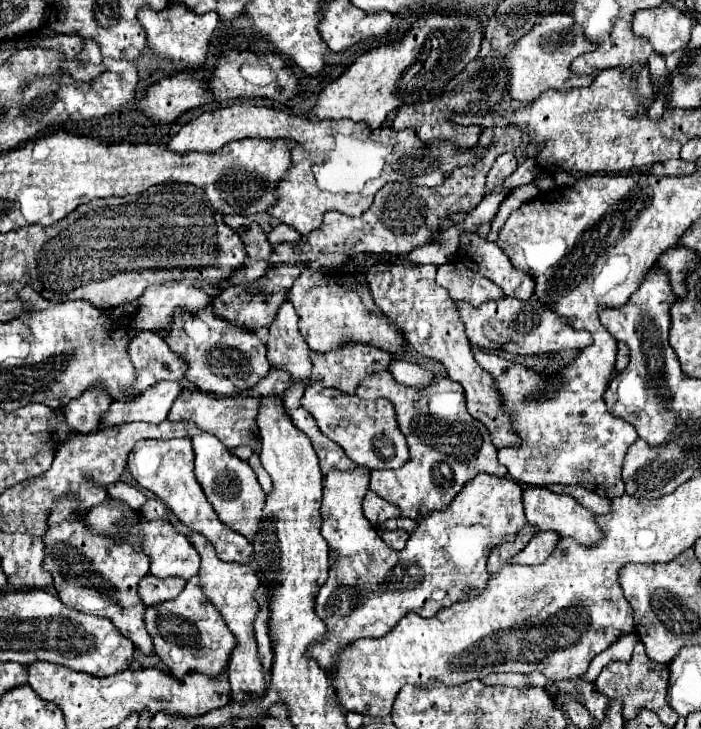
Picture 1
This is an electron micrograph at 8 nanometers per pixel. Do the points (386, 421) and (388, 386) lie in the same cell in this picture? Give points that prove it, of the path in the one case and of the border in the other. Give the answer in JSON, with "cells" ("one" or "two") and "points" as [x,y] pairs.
{"cells":"two","points":[[354,394],[360,399],[370,401],[387,399],[392,403],[396,412],[398,427],[404,434],[404,437],[406,437],[410,453]]}

